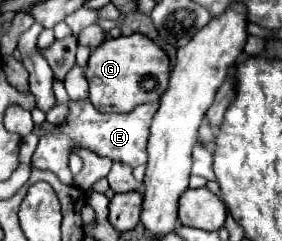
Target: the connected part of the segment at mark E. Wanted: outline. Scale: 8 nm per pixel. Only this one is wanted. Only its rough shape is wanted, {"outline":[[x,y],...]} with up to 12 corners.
{"outline":[[69,102],[69,120],[39,138],[33,166],[69,176],[75,144],[147,164],[159,104],[103,114]]}

